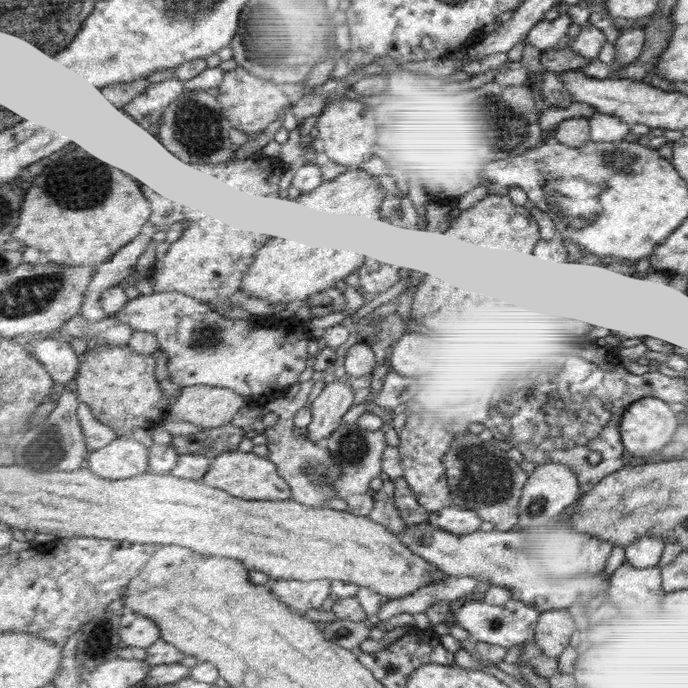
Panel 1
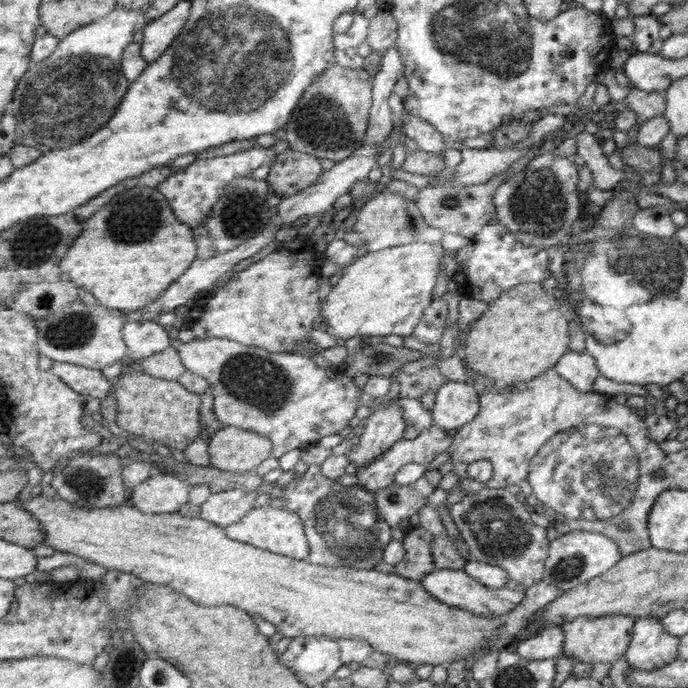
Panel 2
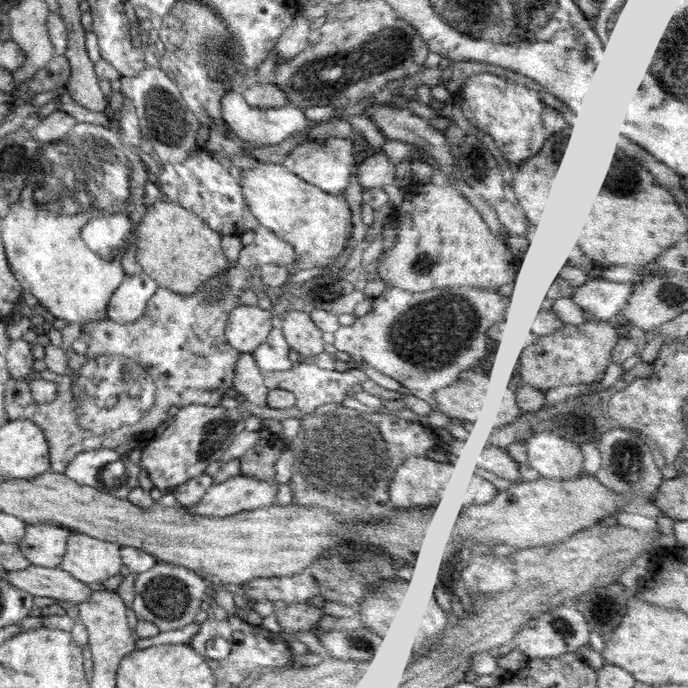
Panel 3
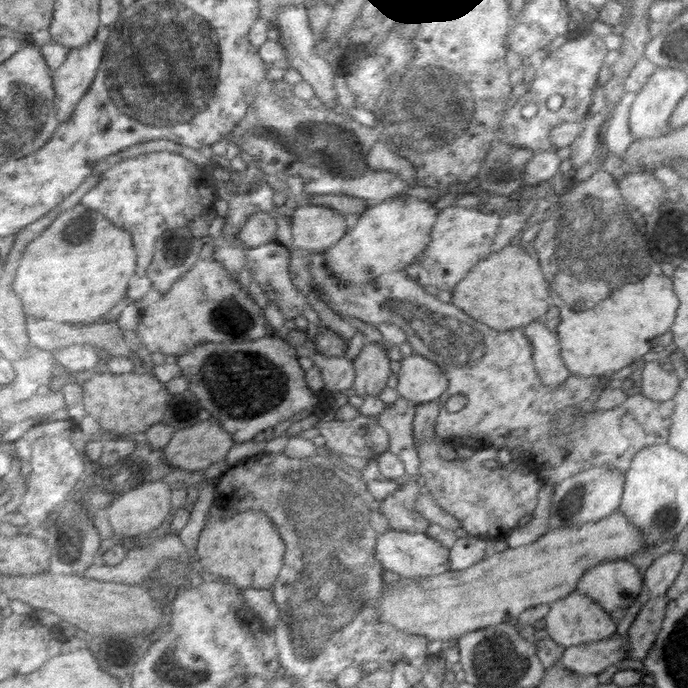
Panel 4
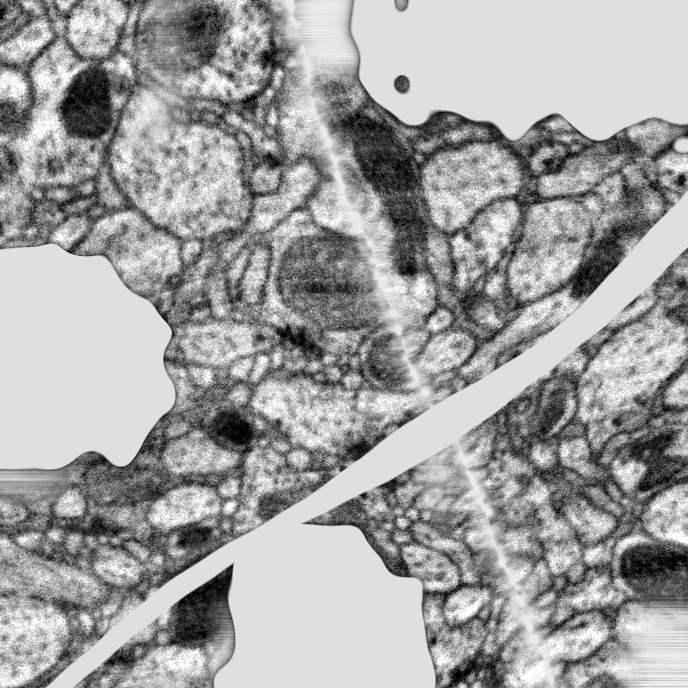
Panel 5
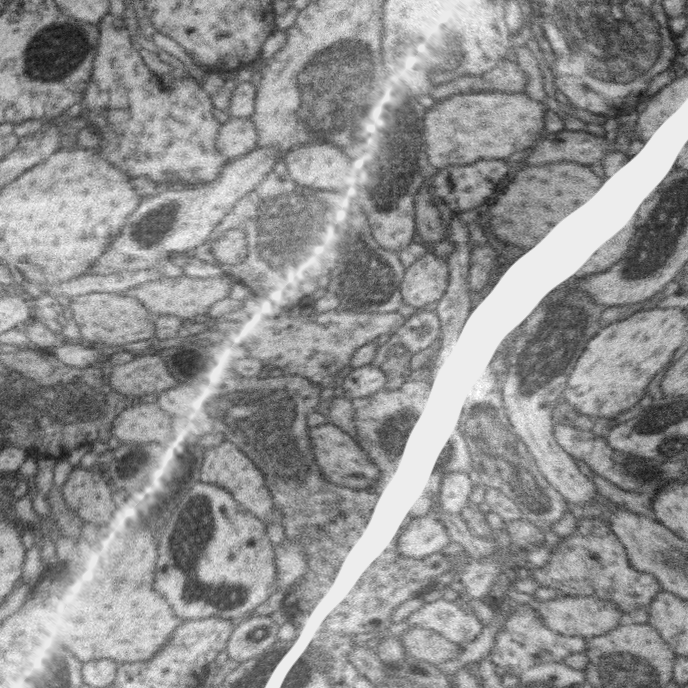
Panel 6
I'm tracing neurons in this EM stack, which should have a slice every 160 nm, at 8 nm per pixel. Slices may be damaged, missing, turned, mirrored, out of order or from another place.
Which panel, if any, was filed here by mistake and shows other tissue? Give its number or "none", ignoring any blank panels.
none

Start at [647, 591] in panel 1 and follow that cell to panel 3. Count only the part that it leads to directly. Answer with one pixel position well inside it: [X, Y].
[44, 545]

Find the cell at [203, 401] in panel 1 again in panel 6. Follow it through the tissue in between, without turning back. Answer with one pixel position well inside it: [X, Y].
[147, 375]

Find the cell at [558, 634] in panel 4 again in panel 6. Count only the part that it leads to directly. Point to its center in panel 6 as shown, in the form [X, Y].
[685, 628]

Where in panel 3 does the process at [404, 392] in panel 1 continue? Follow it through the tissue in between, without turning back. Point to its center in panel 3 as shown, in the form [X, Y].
[312, 386]

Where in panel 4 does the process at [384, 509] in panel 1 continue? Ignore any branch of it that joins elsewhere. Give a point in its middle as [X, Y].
[396, 508]

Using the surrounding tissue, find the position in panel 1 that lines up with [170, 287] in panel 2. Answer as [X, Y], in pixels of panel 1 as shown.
[124, 248]

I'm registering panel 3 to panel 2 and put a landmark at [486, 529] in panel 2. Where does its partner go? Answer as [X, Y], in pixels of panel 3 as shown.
[199, 446]

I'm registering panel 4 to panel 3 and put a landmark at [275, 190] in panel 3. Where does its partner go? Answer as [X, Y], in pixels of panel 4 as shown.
[375, 239]

